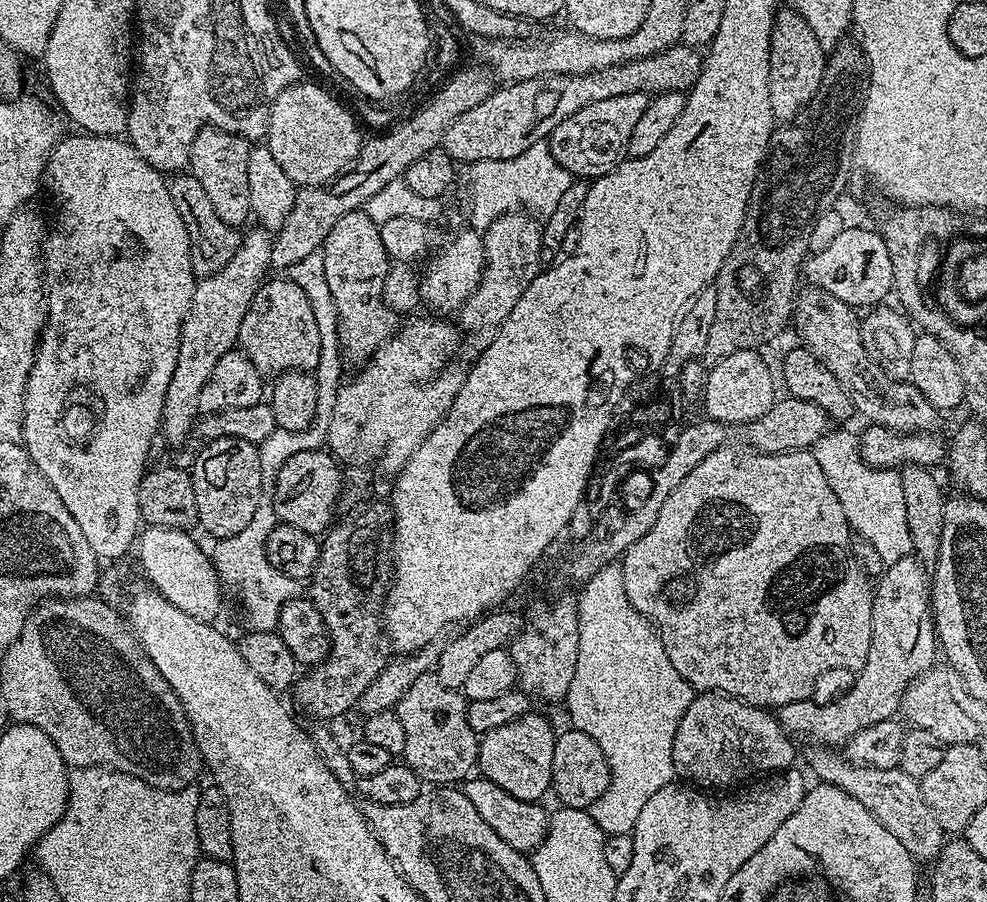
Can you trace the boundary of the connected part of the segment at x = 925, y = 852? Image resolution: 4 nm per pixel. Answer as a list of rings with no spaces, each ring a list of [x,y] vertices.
[[[816,746],[811,750],[808,764],[817,781],[838,786],[846,790],[846,794],[858,798],[858,802],[862,802],[862,806],[866,806],[866,810],[870,810],[870,814],[874,814],[874,818],[878,818],[878,822],[882,822],[882,826],[886,826],[886,830],[890,830],[890,834],[894,834],[894,838],[906,846],[913,860],[935,862],[939,859],[946,843],[946,833],[934,814],[930,814],[930,806],[926,806],[919,779],[904,773],[899,766],[871,768],[865,764],[853,764],[828,746]]]

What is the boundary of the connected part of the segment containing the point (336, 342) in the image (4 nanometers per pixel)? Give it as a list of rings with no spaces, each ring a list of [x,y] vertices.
[[[323,251],[309,254],[306,258],[294,262],[294,266],[287,269],[286,276],[287,279],[294,282],[294,286],[299,286],[306,294],[306,298],[310,301],[310,310],[314,310],[314,322],[318,325],[320,353],[318,354],[318,366],[314,369],[317,385],[317,409],[314,421],[305,432],[292,432],[276,427],[274,433],[258,445],[259,466],[266,486],[275,483],[278,470],[286,464],[288,458],[301,453],[302,450],[321,449],[327,443],[331,419],[334,418],[334,402],[342,383],[340,374],[344,370],[343,364],[346,364],[342,357],[340,335],[338,334],[338,310],[334,306],[334,298],[330,295],[330,286],[326,283],[326,262]]]

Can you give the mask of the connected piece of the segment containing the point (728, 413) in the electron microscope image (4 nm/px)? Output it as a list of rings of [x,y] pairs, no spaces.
[[[757,349],[738,350],[719,357],[705,375],[703,412],[709,419],[729,426],[742,426],[762,417],[775,407],[774,372],[764,364]]]

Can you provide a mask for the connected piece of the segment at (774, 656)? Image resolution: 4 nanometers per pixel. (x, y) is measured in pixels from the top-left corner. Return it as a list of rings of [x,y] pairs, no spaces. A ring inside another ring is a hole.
[[[725,446],[718,448],[706,458],[702,458],[702,462],[698,462],[698,466],[694,466],[690,470],[690,474],[686,474],[686,478],[682,478],[682,482],[678,482],[678,486],[674,486],[674,490],[668,495],[666,502],[662,502],[662,510],[658,510],[658,518],[654,522],[654,526],[650,526],[650,530],[646,530],[646,534],[642,534],[642,538],[638,538],[638,542],[634,542],[634,546],[628,548],[628,551],[622,557],[622,563],[619,567],[622,570],[622,582],[626,590],[626,598],[632,603],[634,610],[641,612],[652,623],[658,640],[660,636],[659,647],[670,658],[674,670],[678,670],[678,674],[682,674],[684,681],[691,684],[693,689],[700,692],[723,692],[724,695],[734,696],[737,700],[744,700],[747,704],[754,704],[765,710],[775,710],[782,707],[783,704],[809,699],[813,695],[812,687],[815,686],[816,679],[823,672],[832,672],[835,668],[852,668],[851,670],[858,670],[863,666],[866,662],[866,654],[870,654],[874,588],[870,583],[868,573],[860,567],[860,561],[856,559],[856,555],[852,552],[854,533],[848,526],[846,514],[842,514],[842,502],[838,502],[838,494],[834,494],[834,490],[830,490],[830,482],[826,482],[826,474],[822,474],[822,466],[818,466],[818,462],[812,457],[811,451],[757,452],[748,446],[739,446],[740,448],[732,447]]]

